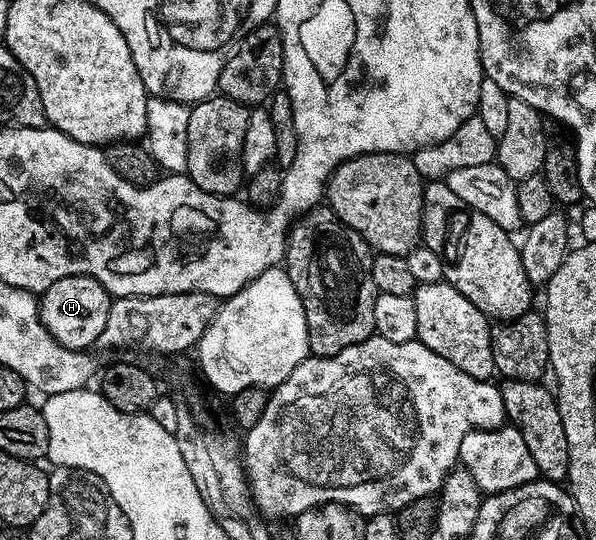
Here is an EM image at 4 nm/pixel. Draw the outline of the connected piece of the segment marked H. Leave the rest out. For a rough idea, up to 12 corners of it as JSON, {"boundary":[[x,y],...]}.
{"boundary":[[92,277],[57,279],[39,317],[66,349],[87,351],[112,300]]}

